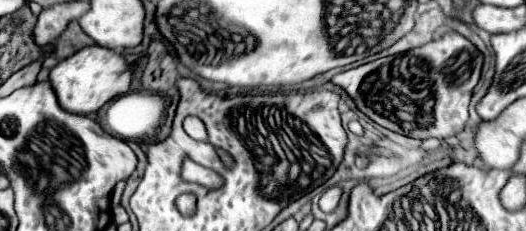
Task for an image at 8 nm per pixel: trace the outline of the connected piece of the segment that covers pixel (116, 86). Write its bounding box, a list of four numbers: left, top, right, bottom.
[50,46,132,114]

